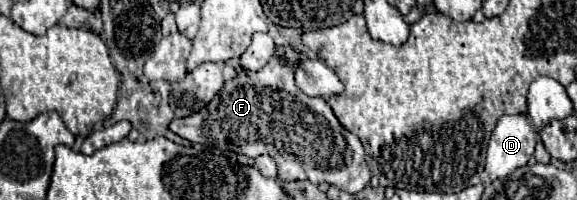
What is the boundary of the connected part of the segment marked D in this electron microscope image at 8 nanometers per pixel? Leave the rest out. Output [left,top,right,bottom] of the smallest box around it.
[485,114,535,182]

